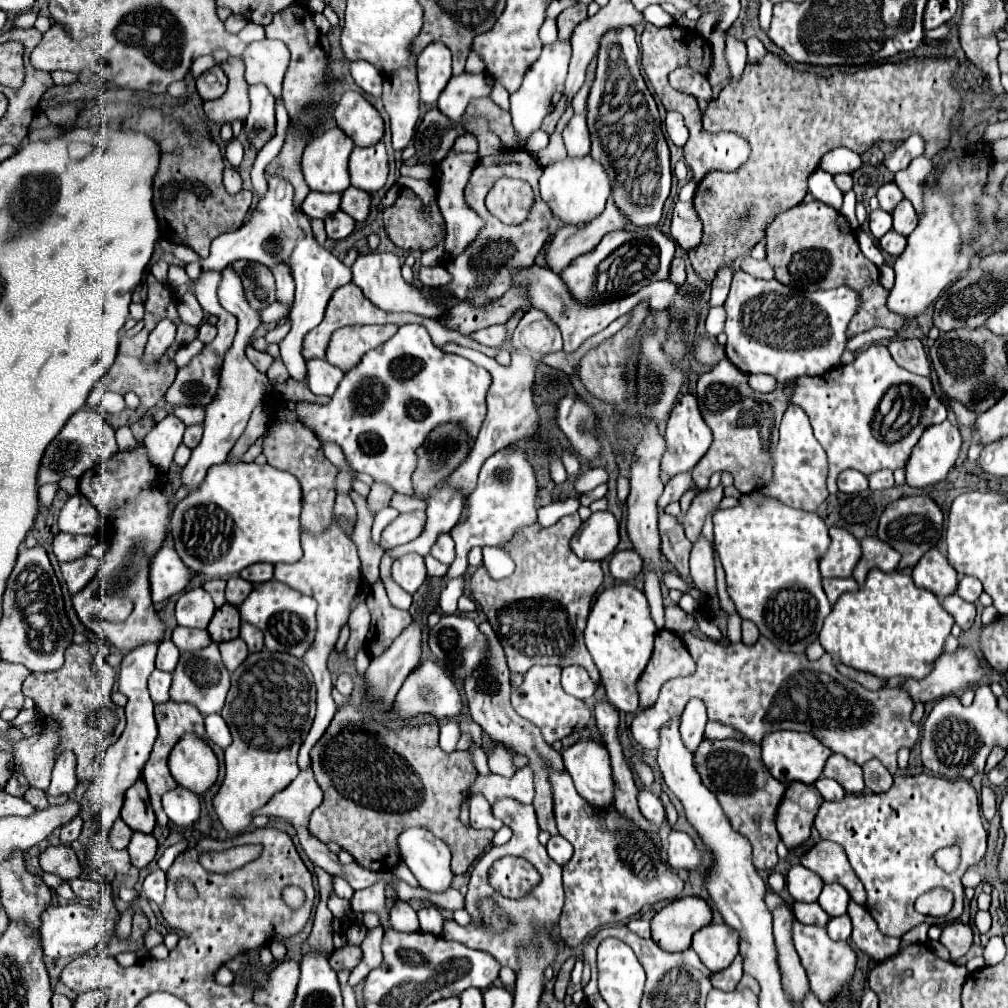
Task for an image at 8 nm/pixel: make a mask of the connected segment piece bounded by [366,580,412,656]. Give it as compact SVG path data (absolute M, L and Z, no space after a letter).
M380 580L372 586L366 602L372 614L372 634L374 634L370 642L366 642L366 648L370 656L380 656L404 632L404 628L412 622L412 616L410 612L398 610L396 606L390 604L384 584Z

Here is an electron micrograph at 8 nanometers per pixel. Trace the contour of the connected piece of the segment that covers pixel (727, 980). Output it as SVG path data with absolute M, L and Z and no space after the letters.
M738 954L736 960L734 960L726 970L714 972L712 976L710 976L712 986L718 988L718 990L728 990L728 992L734 990L736 984L738 984L738 980L740 980L740 976L742 976L742 968L744 968L744 960L742 960L742 956Z

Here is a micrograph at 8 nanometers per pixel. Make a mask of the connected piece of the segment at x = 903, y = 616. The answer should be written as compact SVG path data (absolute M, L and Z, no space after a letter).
M874 568L868 572L868 578L862 588L858 588L856 592L842 594L838 602L832 606L832 612L824 620L820 632L820 644L828 654L838 656L842 664L862 672L870 672L874 676L924 678L934 668L934 662L940 658L944 650L944 642L950 636L952 624L954 618L940 606L938 598L932 592L918 588L912 582L912 576L900 572L886 574Z

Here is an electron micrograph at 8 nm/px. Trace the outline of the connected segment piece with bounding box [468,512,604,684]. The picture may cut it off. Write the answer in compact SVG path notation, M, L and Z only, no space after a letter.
M578 512L560 518L550 528L526 526L504 546L516 562L516 570L508 578L492 580L484 566L478 566L470 576L470 594L482 606L500 638L510 672L526 674L530 666L580 664L588 670L594 684L600 684L600 672L584 644L584 626L604 574L600 562L582 560L572 552L570 540L580 526Z

